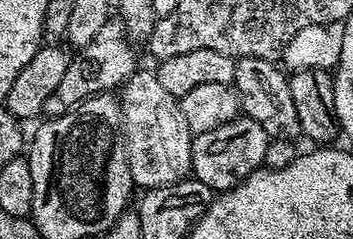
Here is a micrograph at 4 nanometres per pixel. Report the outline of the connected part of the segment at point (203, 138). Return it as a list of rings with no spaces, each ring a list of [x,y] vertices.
[[[246,116],[229,120],[229,124],[221,124],[221,128],[212,128],[210,132],[196,134],[191,140],[191,174],[213,192],[231,190],[263,166],[268,141],[265,128]]]

